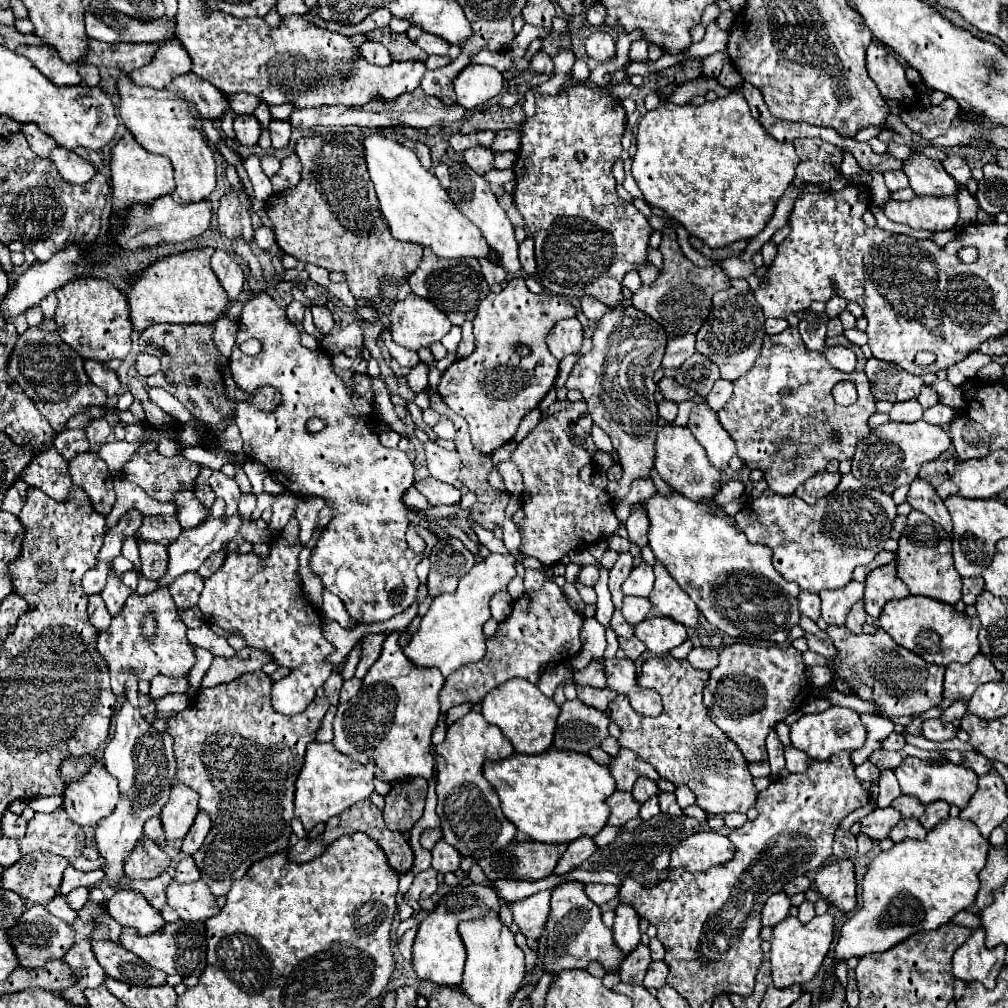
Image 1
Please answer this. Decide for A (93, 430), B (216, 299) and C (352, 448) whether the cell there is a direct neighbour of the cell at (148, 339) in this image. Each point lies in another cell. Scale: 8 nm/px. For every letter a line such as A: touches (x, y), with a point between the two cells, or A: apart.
A: apart
B: touches (177, 323)
C: touches (253, 392)

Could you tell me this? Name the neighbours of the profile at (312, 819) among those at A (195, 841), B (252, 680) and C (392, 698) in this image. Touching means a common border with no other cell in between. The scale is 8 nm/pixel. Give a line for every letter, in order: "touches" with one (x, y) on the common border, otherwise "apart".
A: apart
B: touches (297, 777)
C: touches (354, 759)

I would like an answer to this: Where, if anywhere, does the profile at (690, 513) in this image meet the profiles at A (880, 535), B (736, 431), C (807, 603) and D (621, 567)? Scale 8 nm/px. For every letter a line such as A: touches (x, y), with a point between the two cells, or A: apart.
A: touches (771, 556)
B: apart
C: touches (798, 602)
D: apart

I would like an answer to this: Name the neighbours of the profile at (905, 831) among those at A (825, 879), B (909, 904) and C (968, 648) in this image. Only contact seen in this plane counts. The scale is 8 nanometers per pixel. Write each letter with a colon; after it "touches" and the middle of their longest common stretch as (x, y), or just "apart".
A: apart
B: touches (912, 838)
C: apart

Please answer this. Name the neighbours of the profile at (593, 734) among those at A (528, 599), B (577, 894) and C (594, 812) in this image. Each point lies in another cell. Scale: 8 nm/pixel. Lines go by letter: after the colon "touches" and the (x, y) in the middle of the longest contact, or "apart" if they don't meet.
A: apart
B: apart
C: touches (569, 750)

